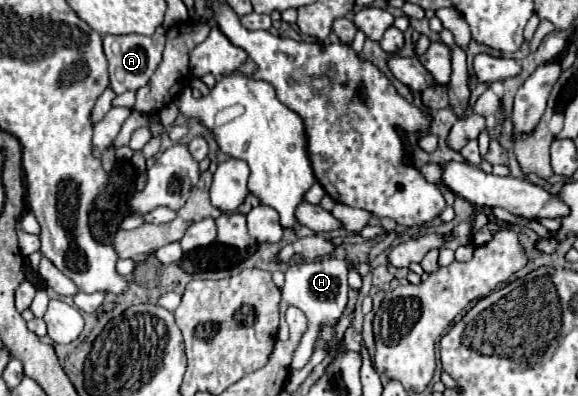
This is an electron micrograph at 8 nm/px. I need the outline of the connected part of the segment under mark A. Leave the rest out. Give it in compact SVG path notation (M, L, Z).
M157 28L153 36L127 34L127 36L103 36L103 50L109 60L109 78L111 90L115 94L123 94L127 90L137 90L145 86L161 62L161 54L165 48L165 30Z

